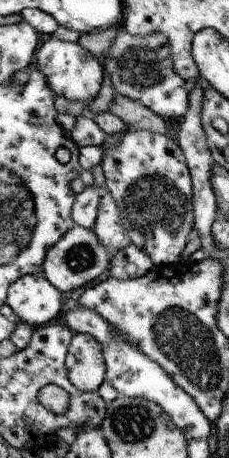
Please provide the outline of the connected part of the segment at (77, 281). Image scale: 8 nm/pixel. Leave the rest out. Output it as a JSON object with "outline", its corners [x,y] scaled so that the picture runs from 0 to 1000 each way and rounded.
{"outline":[[[332,491],[218,544],[183,600],[223,616],[223,622],[240,624],[240,631],[301,640],[301,635],[389,622],[424,605],[441,605],[476,587],[485,566],[489,561],[476,561],[467,544],[432,531],[432,520],[406,502],[362,500]]]}

